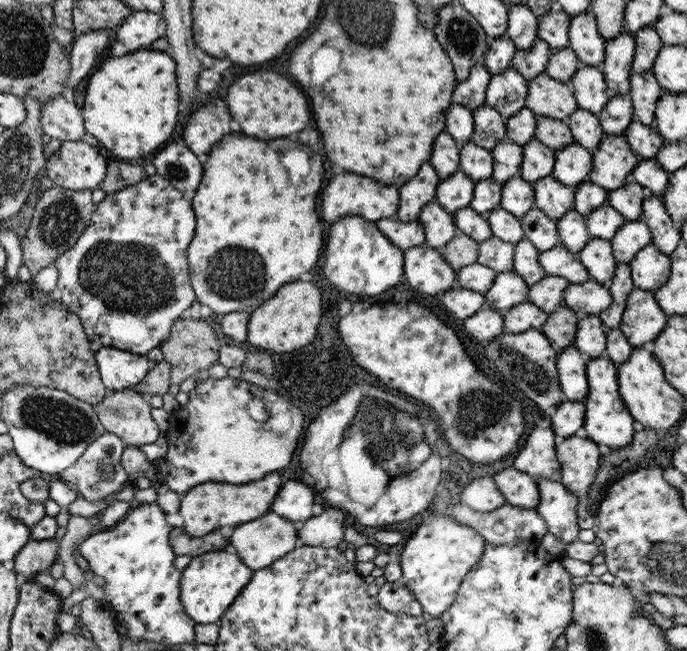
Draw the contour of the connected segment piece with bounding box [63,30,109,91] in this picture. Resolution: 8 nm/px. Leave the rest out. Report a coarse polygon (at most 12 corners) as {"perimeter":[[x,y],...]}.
{"perimeter":[[109,30],[76,35],[68,47],[63,91],[89,76]]}

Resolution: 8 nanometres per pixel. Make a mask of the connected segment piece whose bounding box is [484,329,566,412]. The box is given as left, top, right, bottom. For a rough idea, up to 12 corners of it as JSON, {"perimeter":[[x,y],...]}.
{"perimeter":[[541,330],[484,343],[501,376],[540,410],[566,400]]}

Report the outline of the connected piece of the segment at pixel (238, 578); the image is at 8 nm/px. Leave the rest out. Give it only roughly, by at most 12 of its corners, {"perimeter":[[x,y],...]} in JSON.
{"perimeter":[[230,549],[193,556],[179,601],[218,623],[252,570]]}

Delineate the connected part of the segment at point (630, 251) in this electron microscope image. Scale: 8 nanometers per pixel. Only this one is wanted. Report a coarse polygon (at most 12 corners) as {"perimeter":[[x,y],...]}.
{"perimeter":[[642,220],[623,222],[610,240],[613,259],[629,265],[649,243]]}

